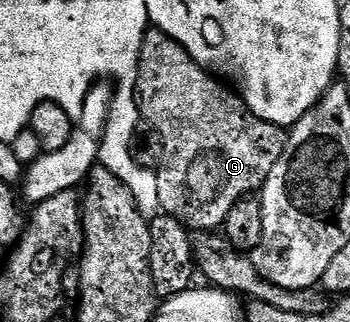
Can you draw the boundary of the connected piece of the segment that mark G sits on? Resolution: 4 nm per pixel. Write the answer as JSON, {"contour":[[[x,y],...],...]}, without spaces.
{"contour":[[[146,33],[145,40],[141,42],[141,55],[137,58],[136,69],[138,110],[161,136],[161,166],[155,169],[160,208],[181,221],[189,231],[197,228],[213,231],[216,225],[217,228],[224,226],[231,207],[245,197],[256,194],[271,175],[271,167],[279,163],[279,155],[283,155],[285,150],[286,130],[282,126],[259,120],[245,108],[244,101],[228,84],[195,64],[181,45],[163,33]]]}

